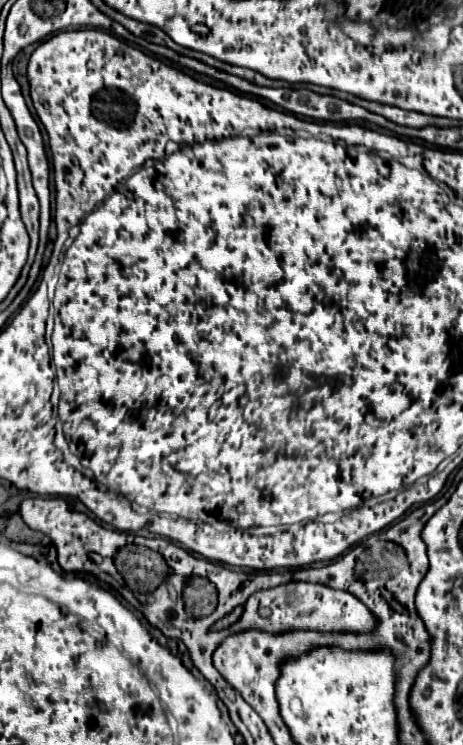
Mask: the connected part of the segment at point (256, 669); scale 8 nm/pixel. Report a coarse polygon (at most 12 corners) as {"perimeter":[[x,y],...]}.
{"perimeter":[[240,630],[216,648],[216,670],[280,720],[280,662],[308,652],[298,631]]}

